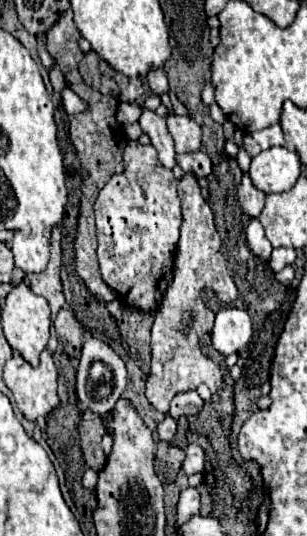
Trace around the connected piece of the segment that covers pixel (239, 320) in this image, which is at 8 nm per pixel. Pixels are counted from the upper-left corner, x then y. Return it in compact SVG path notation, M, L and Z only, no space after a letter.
M220 308L216 312L216 322L210 336L214 350L218 350L222 356L234 354L250 342L252 320L246 310Z

